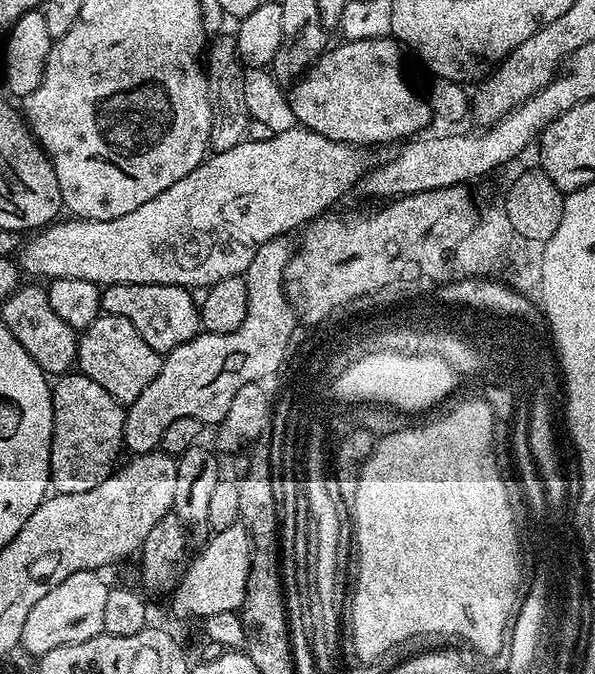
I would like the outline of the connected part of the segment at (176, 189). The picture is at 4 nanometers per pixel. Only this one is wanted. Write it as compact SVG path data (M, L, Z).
M299 126L278 134L265 135L265 140L251 140L245 138L240 144L232 146L228 150L221 152L213 151L201 164L186 178L181 178L174 182L174 186L162 190L162 194L157 194L155 198L150 198L143 206L138 206L138 210L130 210L130 214L122 214L122 218L113 220L82 220L79 218L61 219L53 222L37 231L32 241L25 243L18 252L18 264L29 277L48 276L49 281L58 278L86 278L90 282L107 286L110 284L177 284L189 290L207 290L214 282L222 282L222 278L231 276L243 276L244 271L250 266L250 261L254 259L254 254L268 240L273 240L275 236L295 233L303 229L304 225L314 220L316 217L327 213L351 188L355 189L360 181L364 179L365 172L370 167L370 161L363 147L355 144L336 144L330 138L326 138L317 132L311 132L308 128Z

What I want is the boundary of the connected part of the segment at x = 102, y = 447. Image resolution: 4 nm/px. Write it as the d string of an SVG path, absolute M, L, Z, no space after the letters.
M69 370L52 384L54 434L50 446L50 488L53 493L86 494L111 474L124 448L125 405L106 394L94 378Z

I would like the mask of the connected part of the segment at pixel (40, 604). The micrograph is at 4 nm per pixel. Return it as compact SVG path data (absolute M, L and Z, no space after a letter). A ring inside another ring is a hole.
M99 571L70 574L70 578L66 578L66 582L58 582L50 594L38 598L38 602L30 606L26 626L22 626L19 647L25 648L29 657L39 658L58 646L86 642L101 635L104 632L102 618L106 614L109 585L104 584L100 576L103 575Z

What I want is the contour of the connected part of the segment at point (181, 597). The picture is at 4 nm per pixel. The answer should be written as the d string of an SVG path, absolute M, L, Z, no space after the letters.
M235 524L215 533L200 553L191 557L184 577L171 593L172 608L176 612L189 612L192 616L207 618L223 612L239 613L248 593L248 575L252 565L252 536L243 524Z

